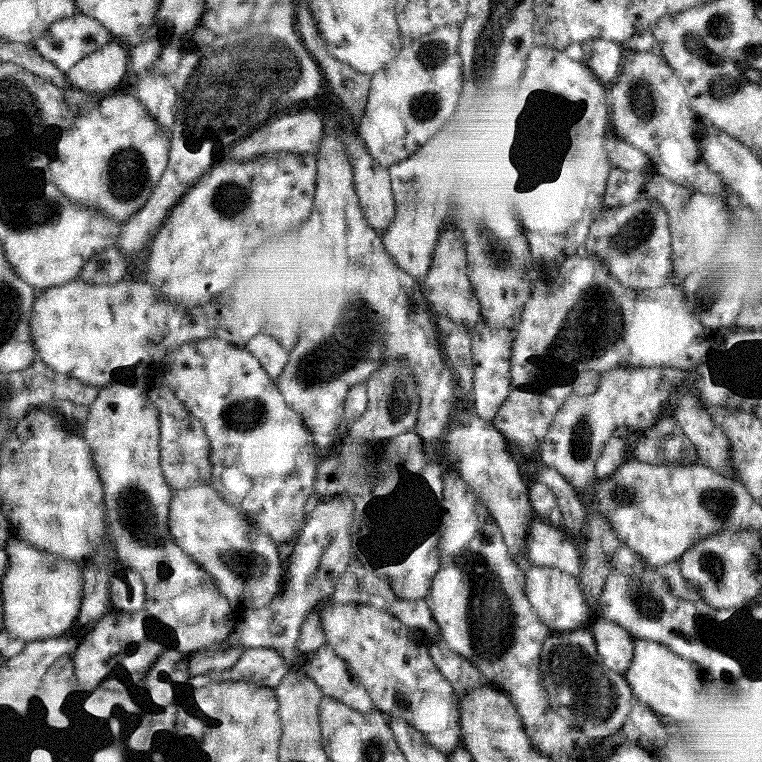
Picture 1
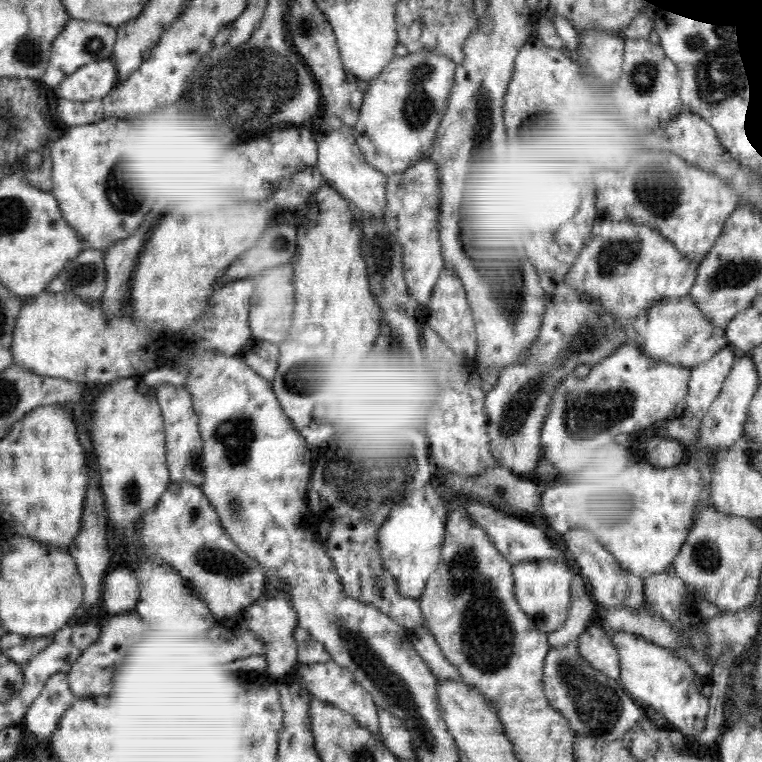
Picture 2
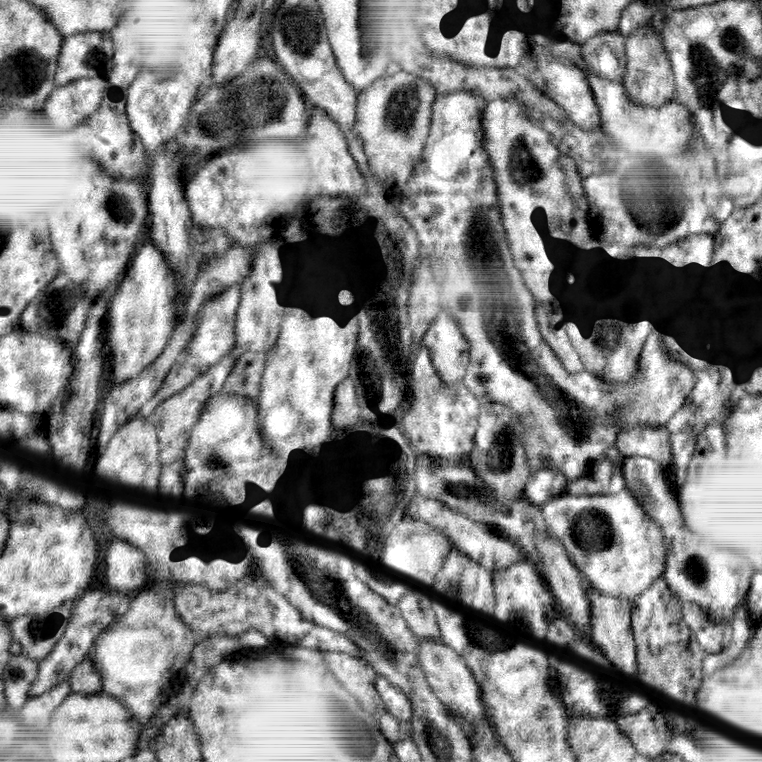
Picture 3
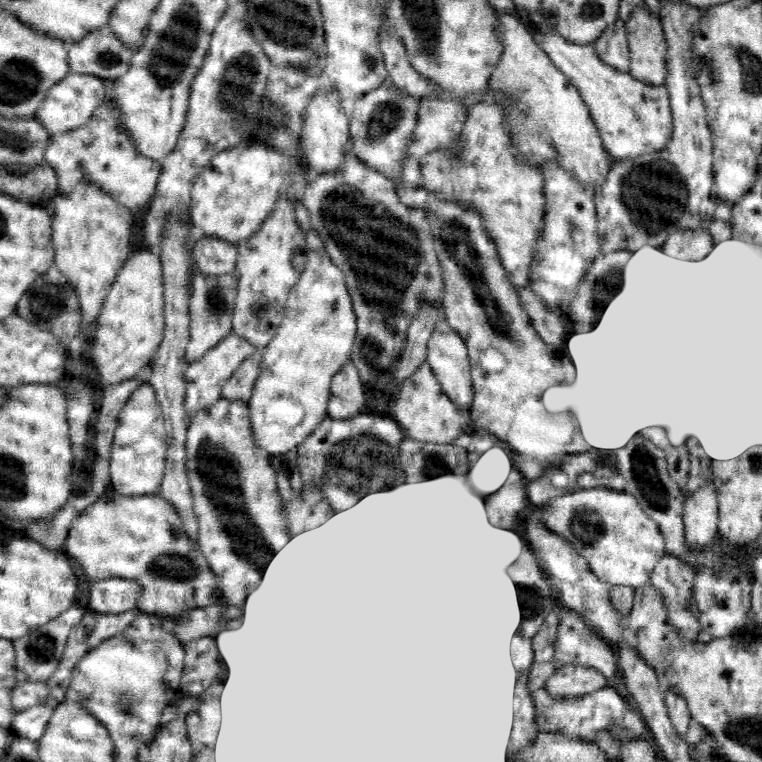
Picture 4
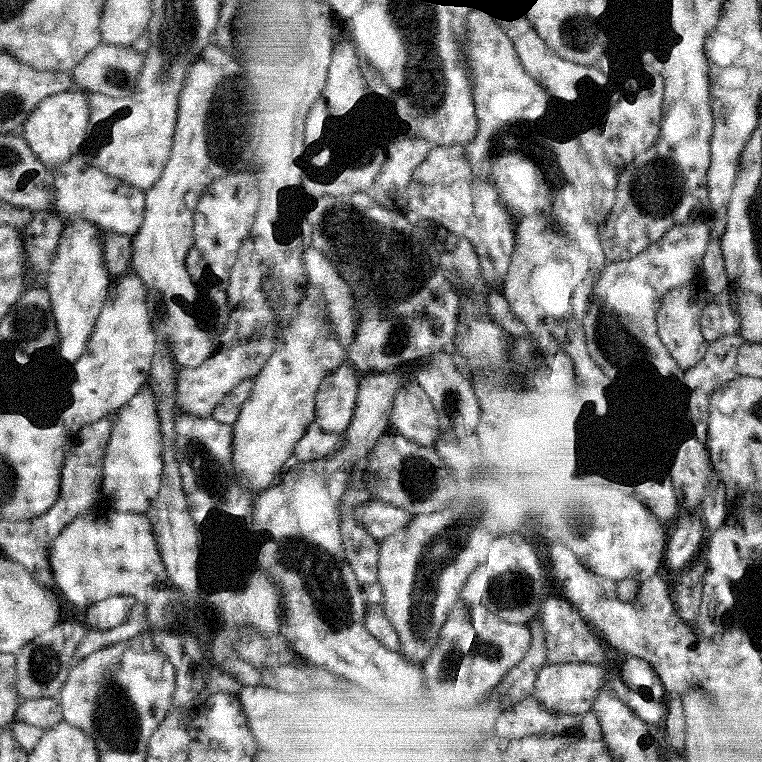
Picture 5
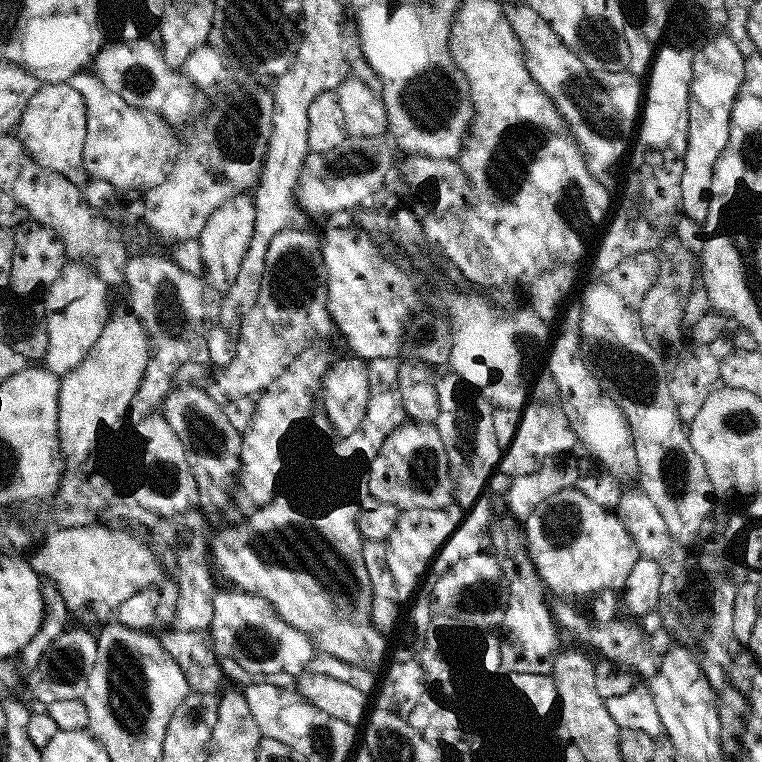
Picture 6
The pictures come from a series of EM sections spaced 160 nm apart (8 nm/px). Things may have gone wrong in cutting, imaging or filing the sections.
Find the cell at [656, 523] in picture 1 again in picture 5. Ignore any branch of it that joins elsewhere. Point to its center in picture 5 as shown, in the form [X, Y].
[614, 534]

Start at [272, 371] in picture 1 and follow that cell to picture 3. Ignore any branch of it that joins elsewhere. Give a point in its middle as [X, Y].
[246, 379]

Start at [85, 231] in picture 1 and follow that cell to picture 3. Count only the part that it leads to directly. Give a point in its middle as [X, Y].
[9, 255]

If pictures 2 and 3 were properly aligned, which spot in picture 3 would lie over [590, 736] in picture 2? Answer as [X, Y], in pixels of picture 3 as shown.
[598, 715]

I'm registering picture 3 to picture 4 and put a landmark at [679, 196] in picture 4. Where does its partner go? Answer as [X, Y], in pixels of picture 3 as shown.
[677, 201]

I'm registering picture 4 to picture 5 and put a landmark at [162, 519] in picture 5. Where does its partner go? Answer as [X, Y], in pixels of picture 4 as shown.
[165, 507]

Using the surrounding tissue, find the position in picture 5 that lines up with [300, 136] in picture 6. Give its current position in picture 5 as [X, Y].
[290, 145]

